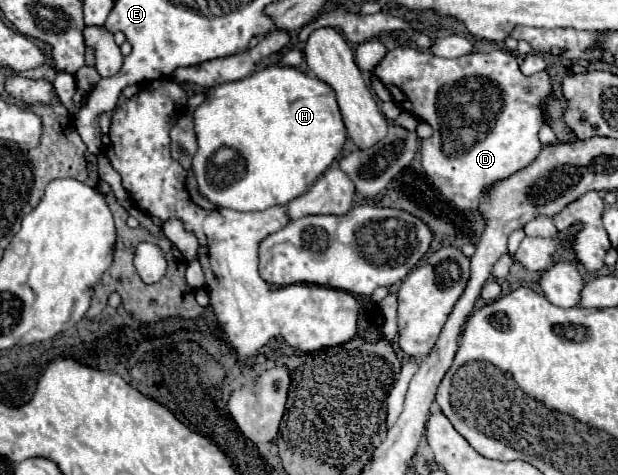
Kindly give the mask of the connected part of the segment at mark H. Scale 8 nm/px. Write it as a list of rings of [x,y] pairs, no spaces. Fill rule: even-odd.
[[[279,65],[209,89],[207,99],[195,109],[195,133],[199,149],[193,157],[193,169],[199,191],[211,203],[233,211],[265,211],[273,205],[289,203],[307,191],[345,145],[345,125],[335,101],[335,91],[317,77]]]

